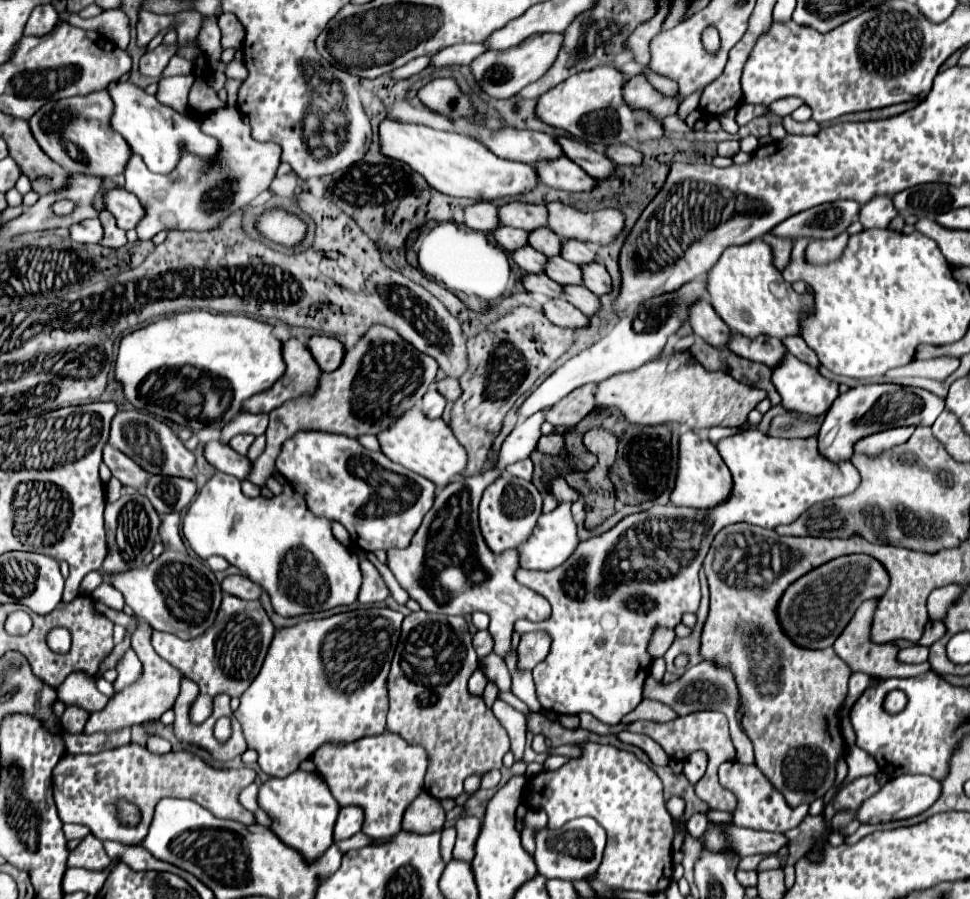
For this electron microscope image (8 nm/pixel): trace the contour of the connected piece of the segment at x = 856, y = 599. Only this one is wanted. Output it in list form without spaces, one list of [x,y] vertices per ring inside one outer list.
[[[845,555],[813,569],[811,573],[795,581],[781,597],[781,603],[777,609],[783,631],[799,647],[825,649],[833,645],[835,639],[843,633],[841,613],[847,613],[847,609],[857,611],[857,607],[865,599],[875,599],[885,593],[889,585],[889,577],[885,569],[873,569],[877,563],[879,561],[873,561],[873,557],[867,557],[867,555]]]

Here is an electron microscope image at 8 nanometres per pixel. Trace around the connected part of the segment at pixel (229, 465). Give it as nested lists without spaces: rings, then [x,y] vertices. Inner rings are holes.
[[[209,441],[205,443],[205,449],[203,449],[203,455],[209,463],[213,463],[221,473],[227,473],[227,475],[233,475],[237,479],[243,481],[243,477],[247,477],[249,469],[251,469],[251,463],[247,457],[235,453],[229,445],[221,443],[221,441]]]

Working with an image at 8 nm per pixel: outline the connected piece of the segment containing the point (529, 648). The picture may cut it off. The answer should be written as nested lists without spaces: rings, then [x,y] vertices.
[[[533,631],[521,635],[519,643],[519,667],[521,669],[533,669],[537,663],[541,663],[549,651],[551,651],[551,635],[545,631]]]

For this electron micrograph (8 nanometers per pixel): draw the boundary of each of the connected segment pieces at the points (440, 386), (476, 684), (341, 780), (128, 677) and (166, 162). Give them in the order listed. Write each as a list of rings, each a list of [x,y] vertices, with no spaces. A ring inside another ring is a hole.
[[[445,377],[441,381],[437,381],[437,391],[447,399],[447,401],[455,401],[455,397],[459,397],[461,389],[459,389],[459,381],[453,377]]]
[[[477,669],[477,671],[471,675],[471,679],[469,679],[469,683],[467,683],[467,689],[469,689],[471,695],[477,695],[477,697],[479,697],[479,695],[483,693],[485,685],[487,685],[487,679],[485,679],[485,675]]]
[[[381,733],[363,737],[351,745],[323,745],[313,755],[313,763],[327,777],[331,795],[341,807],[357,805],[363,809],[363,833],[371,839],[393,837],[401,831],[401,819],[411,801],[423,791],[423,777],[427,771],[427,753],[423,747],[407,745],[399,735]],[[397,763],[403,767],[397,769]]]
[[[129,647],[129,649],[125,651],[125,655],[117,661],[117,673],[119,673],[119,677],[117,677],[117,681],[113,683],[113,687],[115,687],[117,693],[119,693],[121,689],[125,689],[127,685],[131,685],[133,681],[139,679],[141,665],[139,665],[139,659],[137,659],[137,655],[135,655],[135,651],[133,651],[131,647]]]
[[[111,81],[111,85],[107,85],[107,91],[115,105],[111,115],[111,127],[119,135],[123,135],[123,139],[127,141],[133,153],[139,153],[143,157],[149,171],[161,173],[161,175],[171,173],[171,169],[175,169],[181,157],[179,143],[185,143],[187,151],[195,155],[203,155],[203,157],[215,155],[217,143],[213,141],[213,137],[205,135],[199,129],[199,123],[195,119],[187,115],[179,115],[171,107],[163,107],[155,99],[155,95],[147,95],[139,85],[131,81]]]

